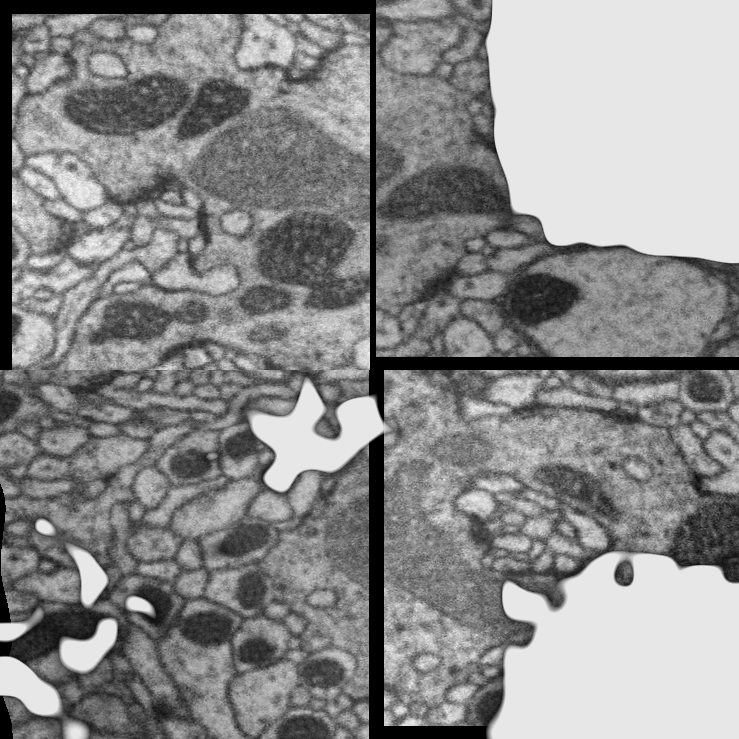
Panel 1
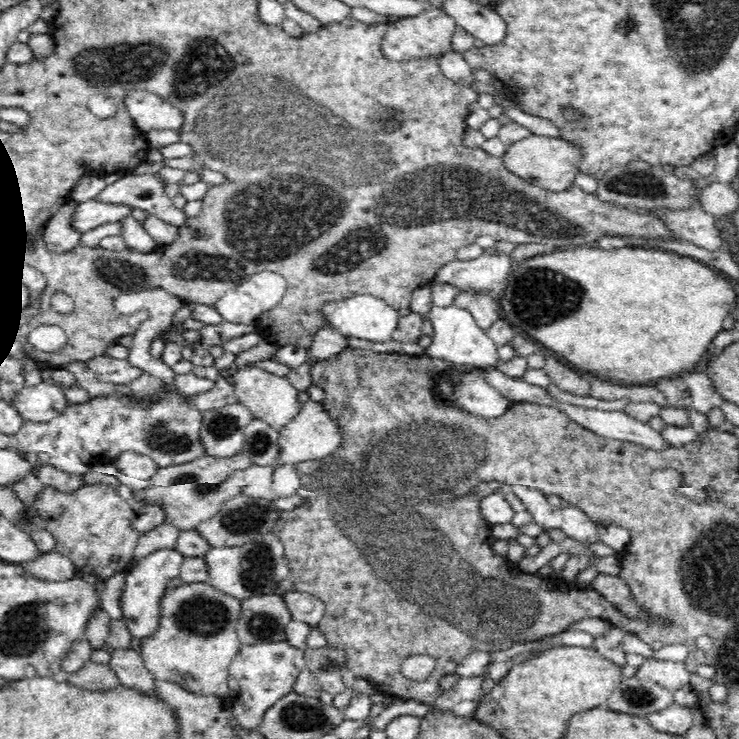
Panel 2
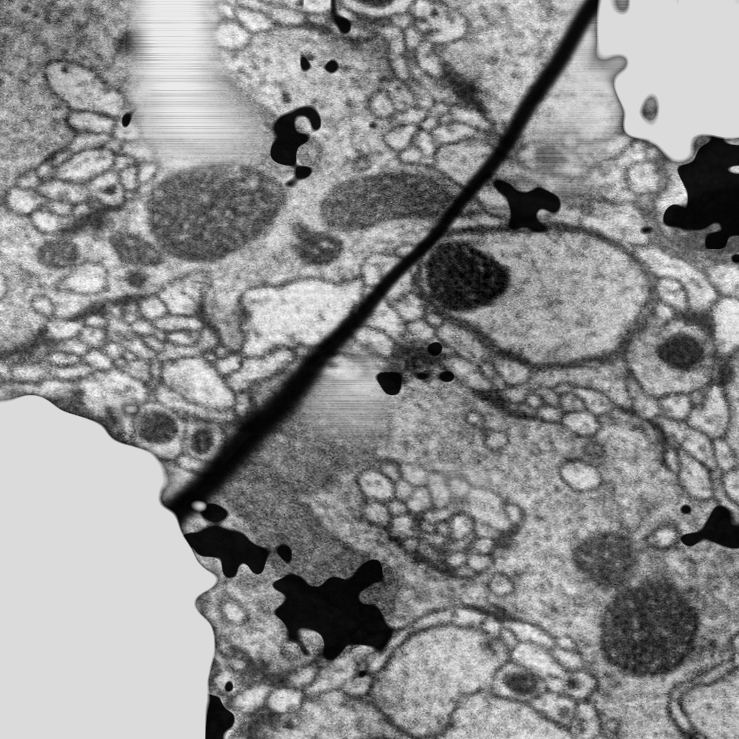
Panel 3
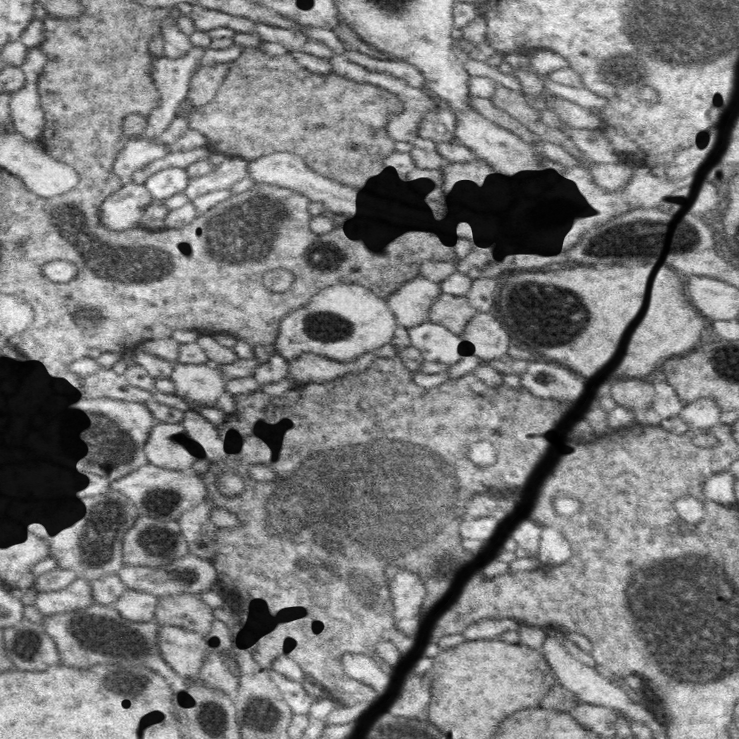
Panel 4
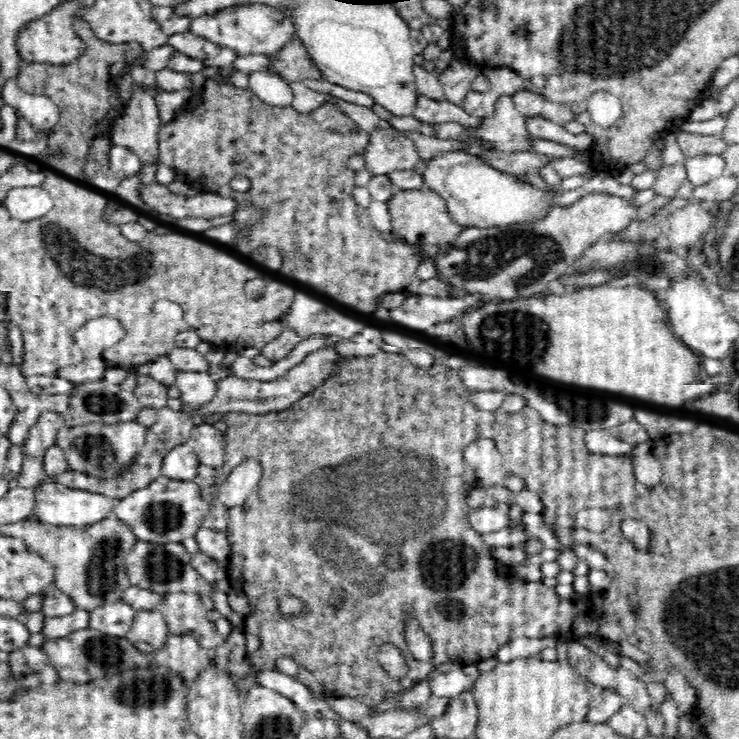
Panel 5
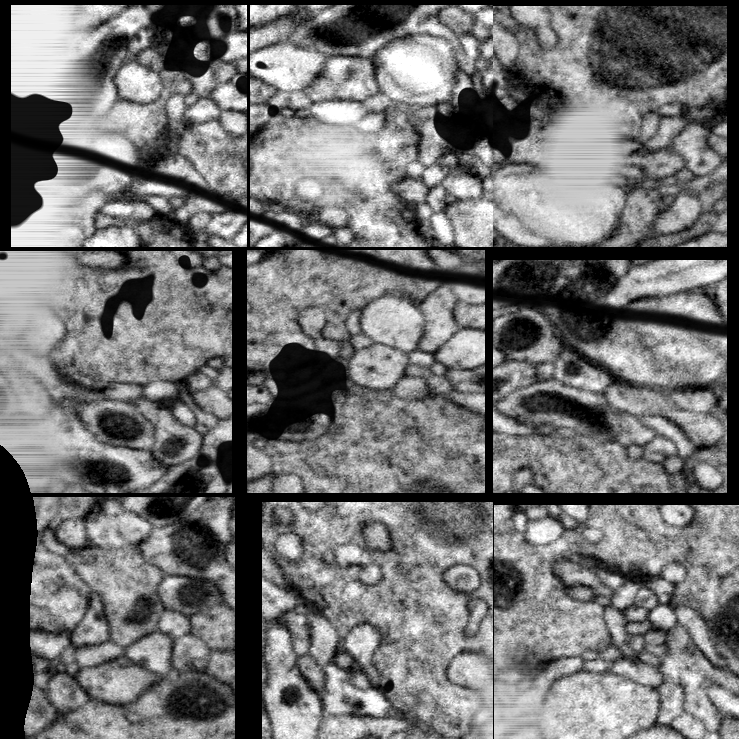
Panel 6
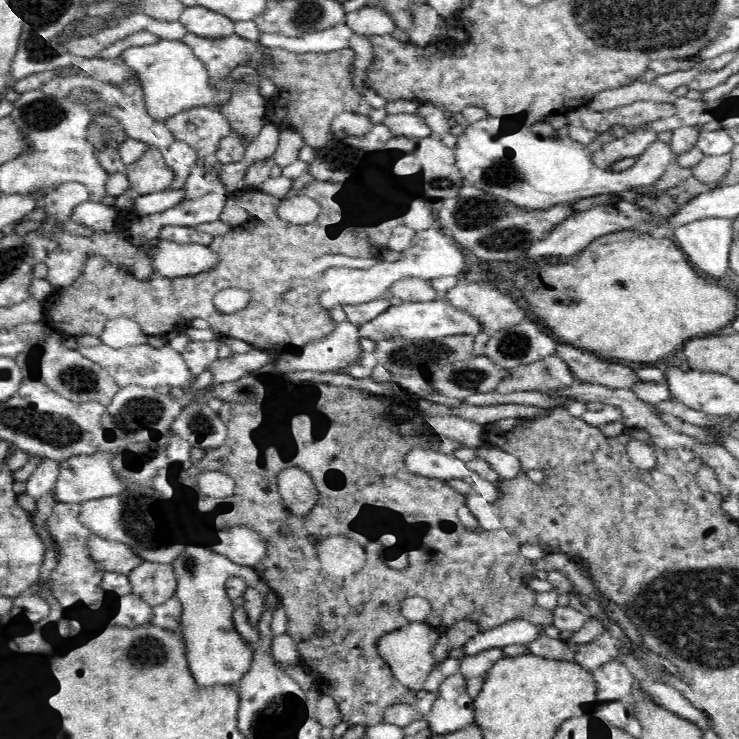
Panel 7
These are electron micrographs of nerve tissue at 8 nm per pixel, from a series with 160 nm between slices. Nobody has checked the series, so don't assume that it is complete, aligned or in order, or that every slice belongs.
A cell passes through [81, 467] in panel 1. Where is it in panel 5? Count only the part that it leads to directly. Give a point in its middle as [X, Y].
[106, 451]

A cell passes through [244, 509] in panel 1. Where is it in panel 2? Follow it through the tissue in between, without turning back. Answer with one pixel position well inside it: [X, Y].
[199, 494]

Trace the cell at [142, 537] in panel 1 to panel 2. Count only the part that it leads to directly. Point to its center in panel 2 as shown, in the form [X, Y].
[165, 536]

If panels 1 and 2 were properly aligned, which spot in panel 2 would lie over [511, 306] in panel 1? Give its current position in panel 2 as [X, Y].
[502, 307]

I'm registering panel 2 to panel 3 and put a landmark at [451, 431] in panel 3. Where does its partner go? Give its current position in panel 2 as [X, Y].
[550, 451]

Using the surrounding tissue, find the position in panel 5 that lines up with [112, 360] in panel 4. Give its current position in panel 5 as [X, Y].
[121, 379]

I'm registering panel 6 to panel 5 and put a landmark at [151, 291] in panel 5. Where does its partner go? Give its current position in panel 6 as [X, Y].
[203, 320]

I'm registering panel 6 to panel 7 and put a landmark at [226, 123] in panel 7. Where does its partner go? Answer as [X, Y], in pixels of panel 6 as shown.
[273, 198]

